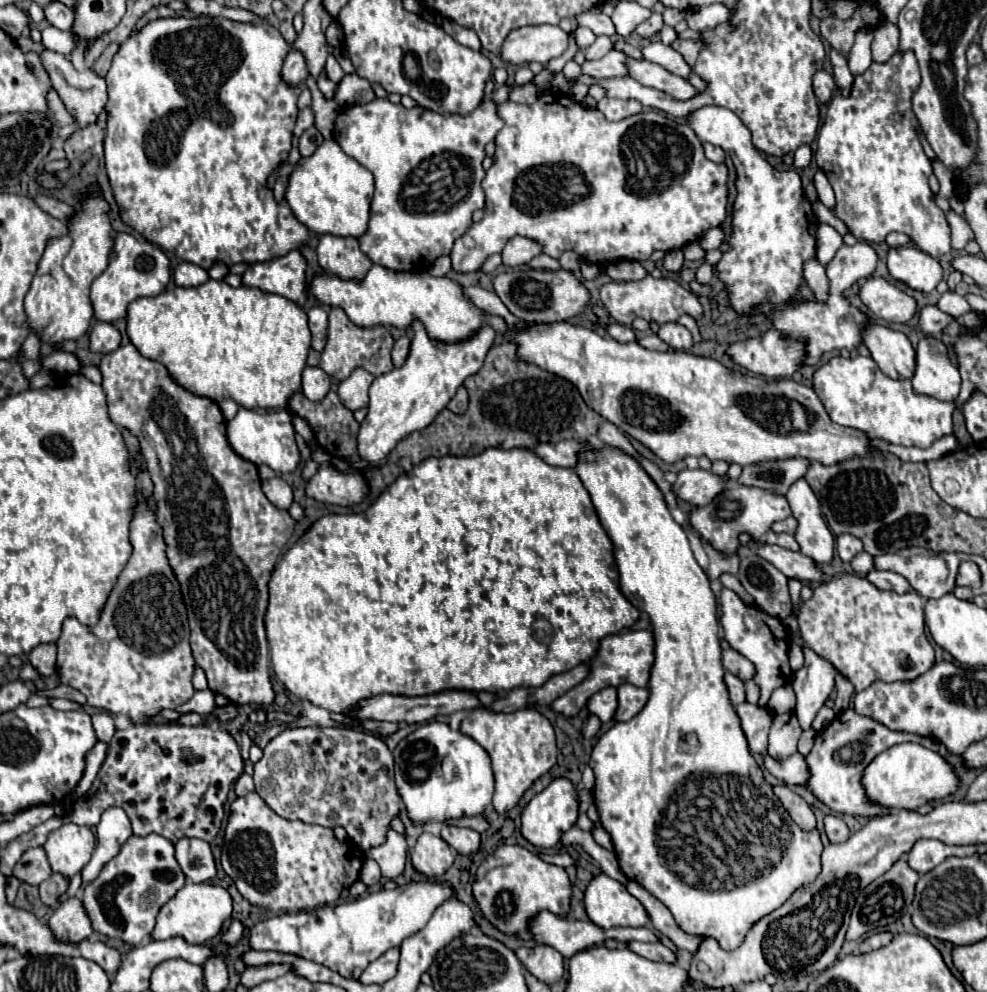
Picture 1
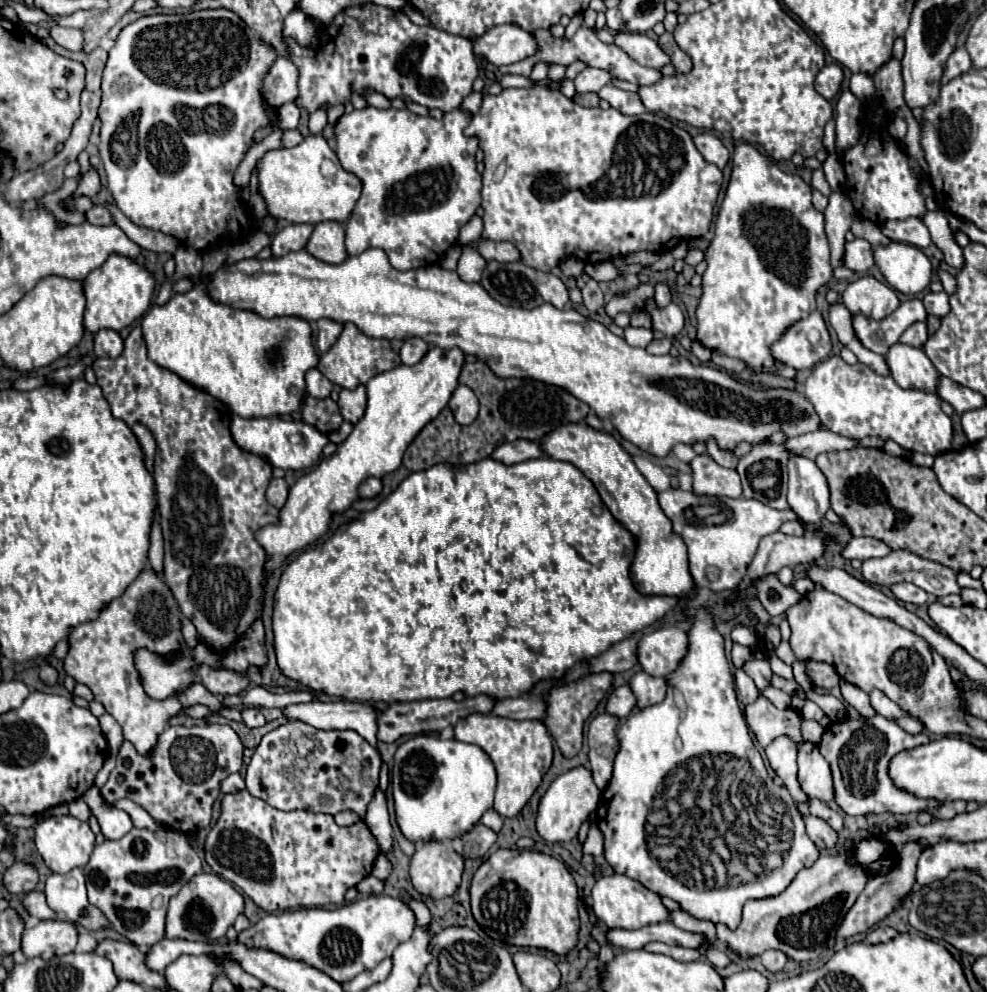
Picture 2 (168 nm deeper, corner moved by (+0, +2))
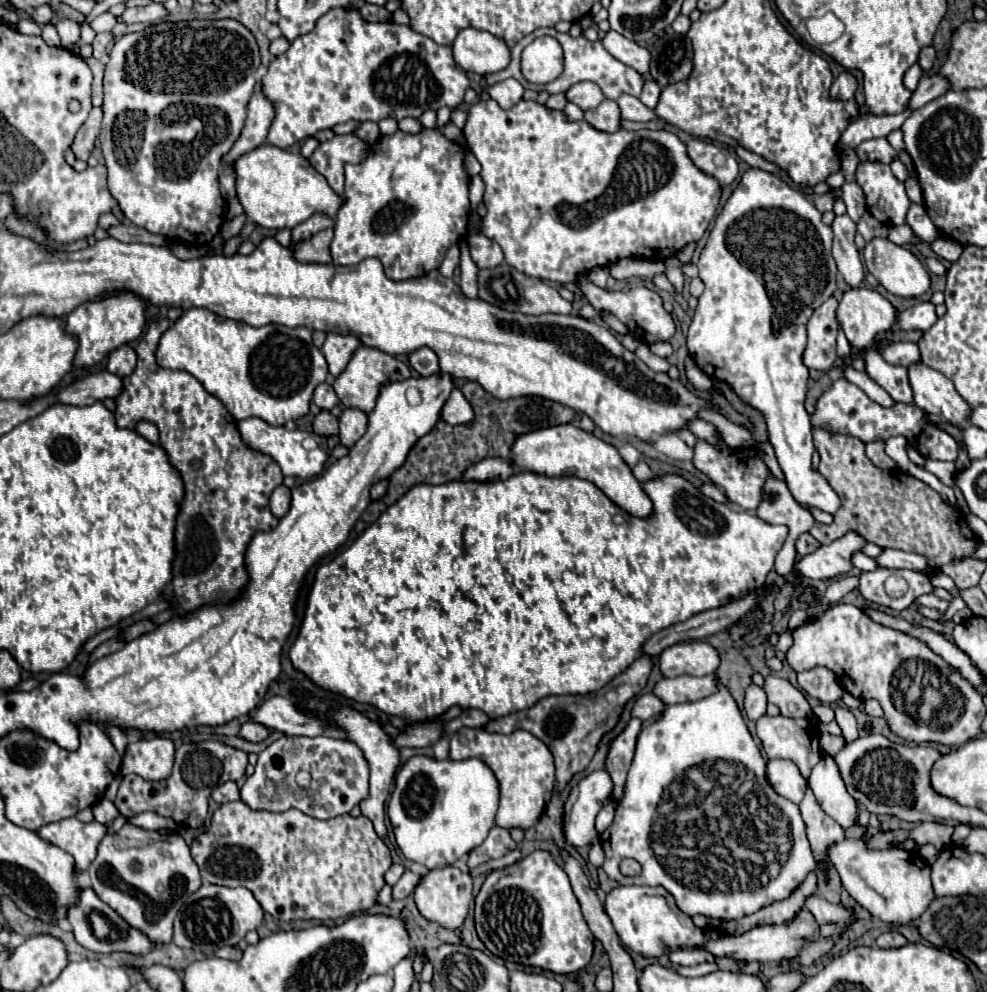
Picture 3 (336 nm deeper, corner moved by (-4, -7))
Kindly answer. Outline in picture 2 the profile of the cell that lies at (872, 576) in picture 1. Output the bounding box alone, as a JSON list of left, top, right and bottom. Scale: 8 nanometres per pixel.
[891,582,929,604]

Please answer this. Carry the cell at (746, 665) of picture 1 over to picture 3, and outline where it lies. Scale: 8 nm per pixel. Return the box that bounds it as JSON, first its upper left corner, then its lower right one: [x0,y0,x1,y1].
[763,675,809,717]

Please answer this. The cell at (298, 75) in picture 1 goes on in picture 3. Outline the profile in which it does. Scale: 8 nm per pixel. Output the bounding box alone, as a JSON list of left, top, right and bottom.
[223,89,275,163]

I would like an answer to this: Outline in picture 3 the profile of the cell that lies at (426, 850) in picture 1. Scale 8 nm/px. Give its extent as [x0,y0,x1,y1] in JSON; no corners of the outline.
[415,865,473,929]

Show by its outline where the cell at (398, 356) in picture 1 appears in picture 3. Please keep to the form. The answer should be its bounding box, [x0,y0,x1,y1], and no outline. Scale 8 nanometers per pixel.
[409,347,439,377]

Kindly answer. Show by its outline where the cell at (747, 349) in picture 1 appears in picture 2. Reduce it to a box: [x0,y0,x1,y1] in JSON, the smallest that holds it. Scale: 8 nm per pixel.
[771,310,831,370]

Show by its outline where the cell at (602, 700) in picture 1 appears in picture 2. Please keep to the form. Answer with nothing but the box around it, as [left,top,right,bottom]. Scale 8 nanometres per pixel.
[607,686,637,718]

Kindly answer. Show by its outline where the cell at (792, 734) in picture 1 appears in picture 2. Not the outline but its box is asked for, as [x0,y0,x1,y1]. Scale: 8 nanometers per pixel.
[765,736,809,804]

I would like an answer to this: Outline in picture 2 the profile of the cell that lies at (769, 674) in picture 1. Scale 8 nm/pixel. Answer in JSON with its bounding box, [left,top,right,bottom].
[731,624,759,648]

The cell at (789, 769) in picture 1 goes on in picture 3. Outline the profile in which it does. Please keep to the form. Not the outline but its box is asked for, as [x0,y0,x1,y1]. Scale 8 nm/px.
[809,757,857,829]

